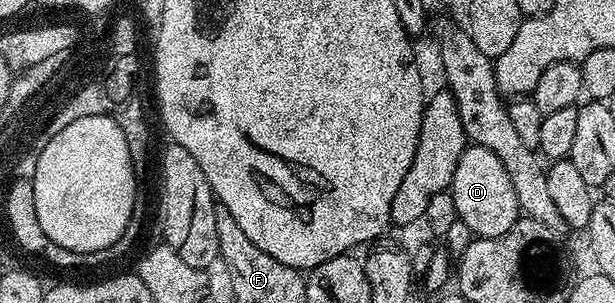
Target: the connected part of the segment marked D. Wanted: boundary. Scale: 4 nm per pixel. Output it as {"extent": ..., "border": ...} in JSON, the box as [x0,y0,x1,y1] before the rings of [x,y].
{"extent":[450,144,522,238],"border":[[[469,144],[462,152],[462,160],[458,160],[458,168],[454,168],[454,180],[450,187],[454,200],[454,208],[459,221],[470,228],[477,238],[497,238],[522,217],[518,204],[518,196],[514,192],[514,184],[510,184],[510,172],[502,168],[502,160],[494,156],[494,152],[485,146]]]}

